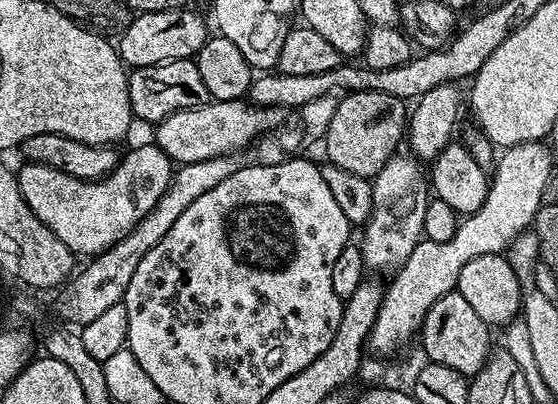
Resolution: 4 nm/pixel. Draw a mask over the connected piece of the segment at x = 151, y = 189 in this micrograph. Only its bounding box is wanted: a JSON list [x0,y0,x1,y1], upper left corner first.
[17,146,173,256]

